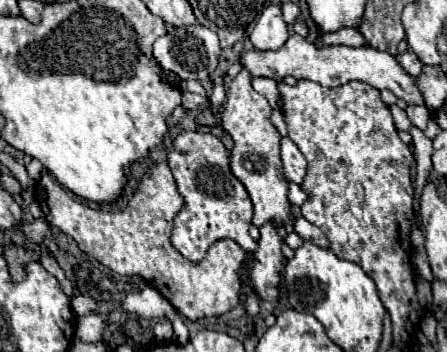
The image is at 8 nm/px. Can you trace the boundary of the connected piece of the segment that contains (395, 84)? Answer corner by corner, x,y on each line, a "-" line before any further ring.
292,35
284,47
276,51
244,51
240,55
240,65
248,69
252,77
270,77
274,81
280,81
288,75
294,75
296,79
310,79
324,87
340,87
348,81
362,81
376,89
390,89
396,97
404,99
408,105
422,103
422,93
416,87
414,79
400,67
400,63
384,51
378,51
374,47
348,47
348,45
328,45
328,47
316,47
314,43
306,41
300,35

